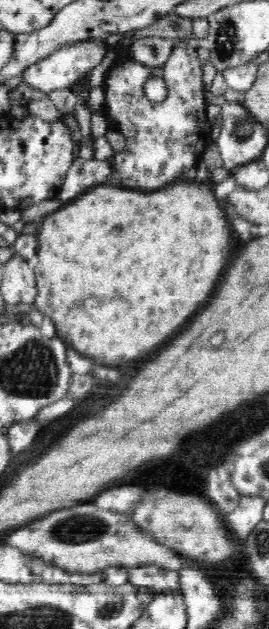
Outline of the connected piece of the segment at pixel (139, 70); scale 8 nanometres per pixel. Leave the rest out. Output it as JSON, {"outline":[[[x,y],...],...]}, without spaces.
{"outline":[[[195,36],[175,41],[163,65],[163,80],[167,96],[161,102],[147,99],[143,92],[147,80],[153,77],[152,69],[120,52],[104,79],[105,102],[102,114],[111,130],[125,137],[125,147],[114,153],[112,170],[121,187],[139,190],[159,190],[182,180],[185,170],[197,166],[209,145],[212,144],[211,122],[207,119],[205,82],[197,55],[199,42]]]}

